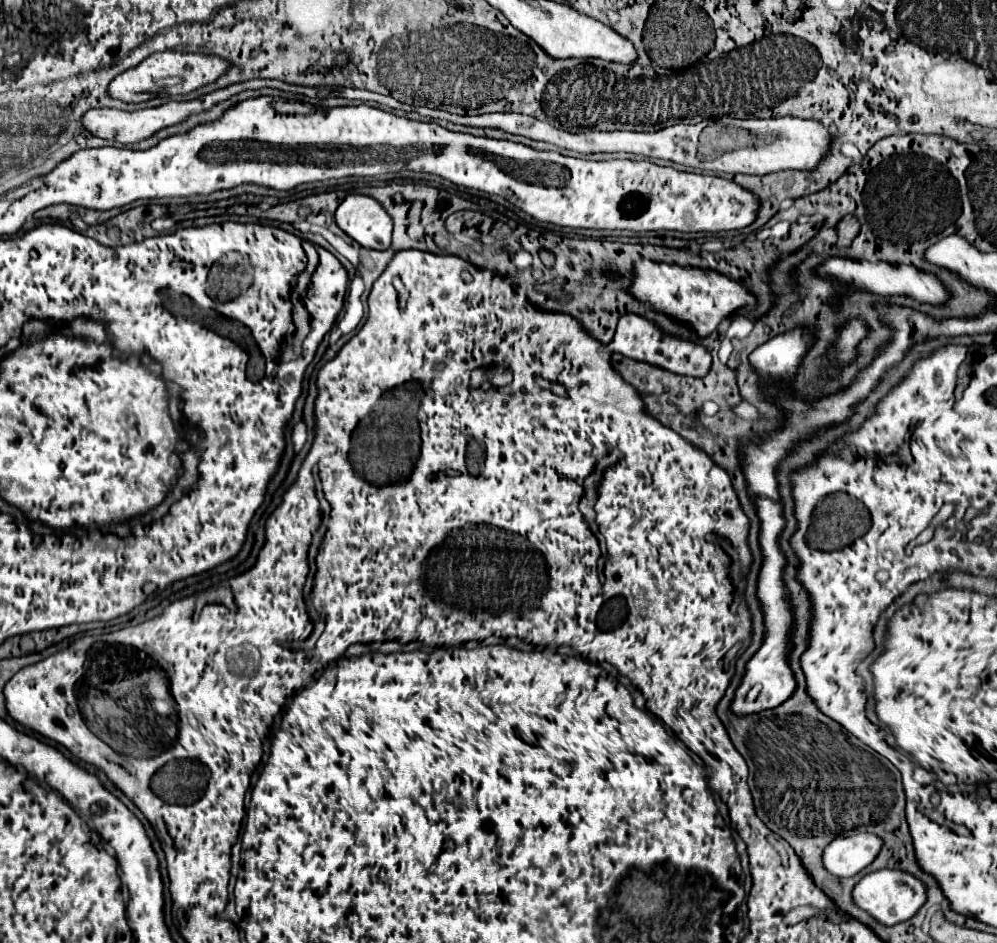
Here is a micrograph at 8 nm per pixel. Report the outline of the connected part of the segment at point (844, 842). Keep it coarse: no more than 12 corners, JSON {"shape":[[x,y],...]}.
{"shape":[[875,833],[837,837],[825,869],[853,877],[869,867],[883,839]]}

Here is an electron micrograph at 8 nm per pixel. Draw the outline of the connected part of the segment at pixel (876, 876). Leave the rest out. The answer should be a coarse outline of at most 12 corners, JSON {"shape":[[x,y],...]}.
{"shape":[[899,869],[865,875],[853,901],[883,925],[911,919],[927,885]]}

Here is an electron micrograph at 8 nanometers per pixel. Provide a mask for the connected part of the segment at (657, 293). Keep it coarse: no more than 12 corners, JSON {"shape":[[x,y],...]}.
{"shape":[[667,263],[635,265],[631,293],[699,337],[753,303],[735,281]]}

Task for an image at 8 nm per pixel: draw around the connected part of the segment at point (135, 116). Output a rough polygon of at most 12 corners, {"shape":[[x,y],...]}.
{"shape":[[277,79],[227,85],[193,101],[133,111],[91,109],[81,125],[91,135],[139,143],[245,89],[275,87],[299,93]]}

